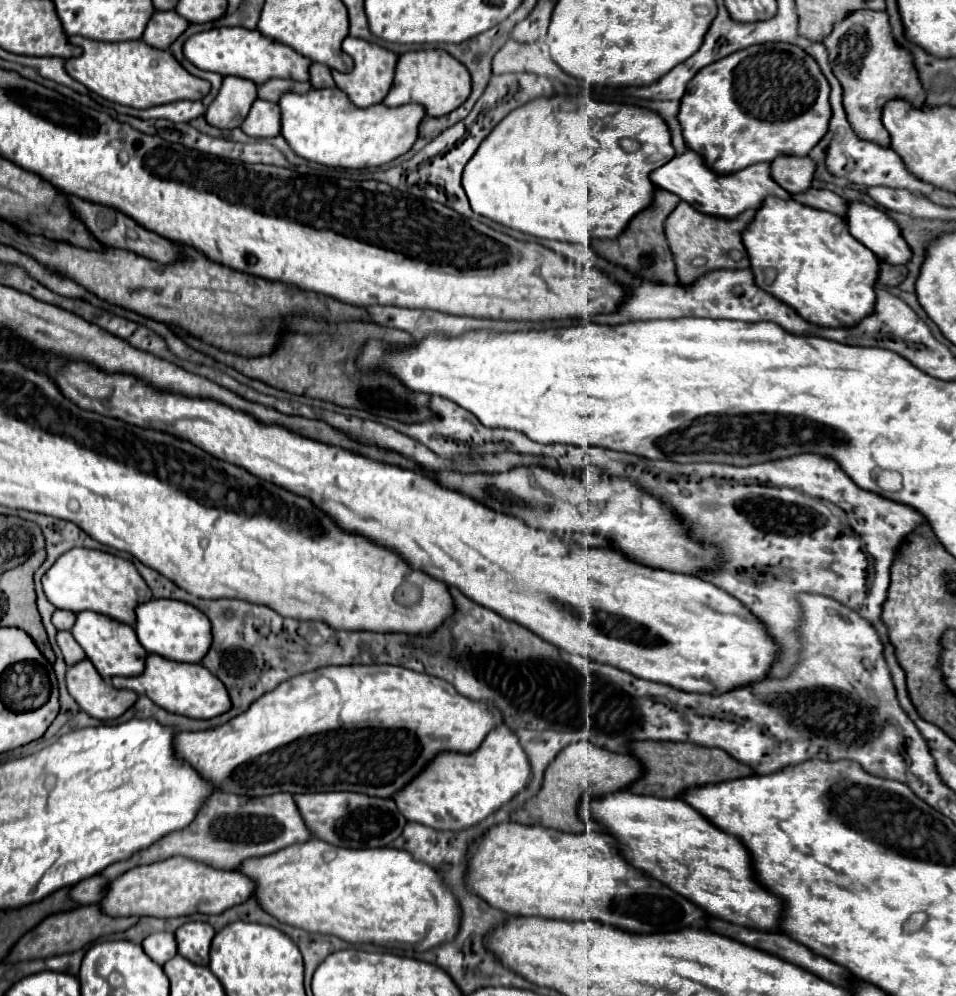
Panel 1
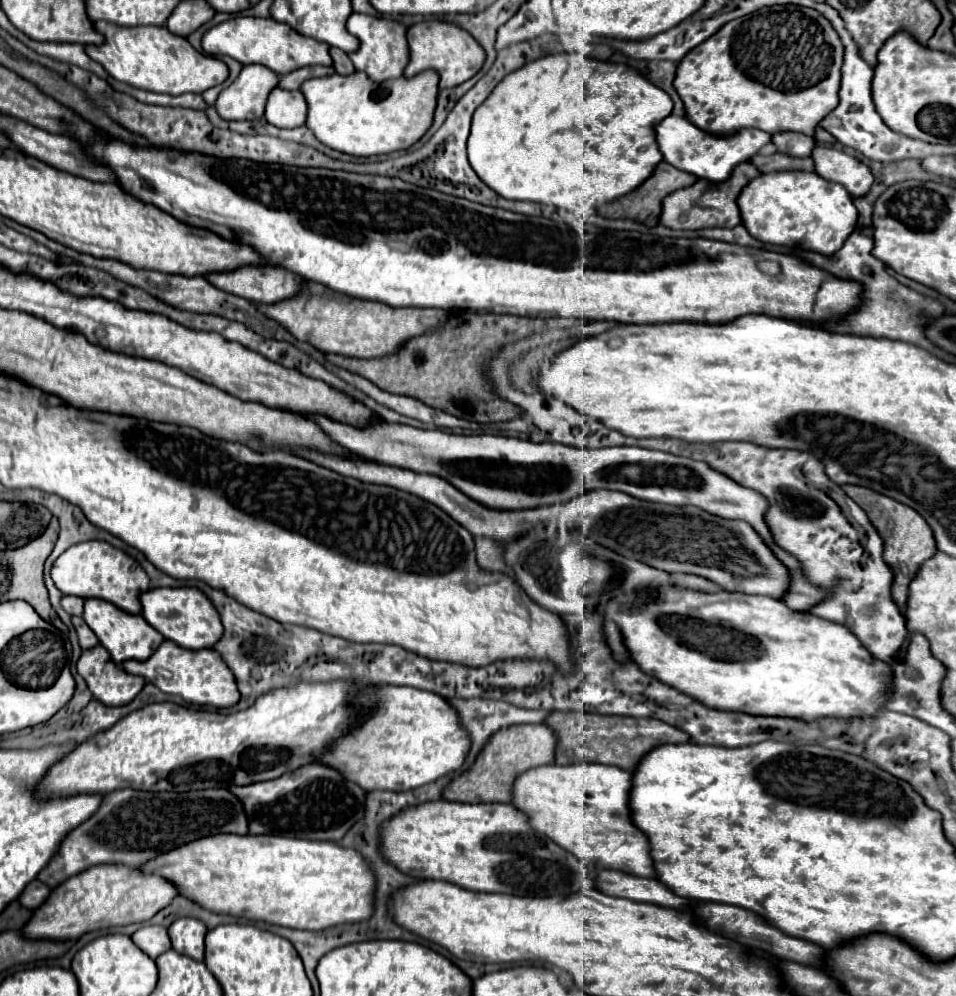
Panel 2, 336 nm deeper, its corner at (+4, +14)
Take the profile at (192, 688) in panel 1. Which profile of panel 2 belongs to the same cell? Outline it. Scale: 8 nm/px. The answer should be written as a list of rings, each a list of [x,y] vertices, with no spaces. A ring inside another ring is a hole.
[[[163,640],[161,646],[155,650],[155,654],[145,660],[127,660],[123,662],[123,668],[129,674],[143,676],[147,682],[155,684],[161,692],[165,694],[175,694],[181,696],[189,704],[199,704],[199,706],[215,706],[215,708],[229,708],[239,702],[239,690],[235,684],[235,678],[229,670],[229,666],[215,654],[215,650],[187,650],[171,640]]]

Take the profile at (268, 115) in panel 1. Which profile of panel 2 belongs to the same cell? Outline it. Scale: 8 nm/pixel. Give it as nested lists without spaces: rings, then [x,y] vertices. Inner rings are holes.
[[[271,90],[267,98],[265,118],[277,128],[297,128],[305,124],[307,104],[301,90]]]

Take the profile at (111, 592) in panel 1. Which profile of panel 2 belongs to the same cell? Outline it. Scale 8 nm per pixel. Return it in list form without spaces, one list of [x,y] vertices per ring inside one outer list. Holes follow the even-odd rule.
[[[79,542],[67,548],[53,562],[51,578],[63,594],[73,594],[81,598],[101,598],[113,602],[115,606],[131,614],[141,614],[139,594],[149,590],[149,576],[139,566],[139,562],[107,542]]]

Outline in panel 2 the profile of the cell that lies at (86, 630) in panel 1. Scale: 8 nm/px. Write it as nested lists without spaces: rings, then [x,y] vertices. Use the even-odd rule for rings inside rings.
[[[101,598],[85,600],[83,620],[95,632],[95,636],[101,642],[101,646],[107,648],[107,652],[113,658],[113,662],[117,662],[117,664],[121,664],[125,660],[147,660],[159,648],[159,644],[165,640],[155,628],[151,628],[143,620],[143,616],[135,616],[135,614],[123,612],[115,604],[107,602],[107,600],[101,600]]]

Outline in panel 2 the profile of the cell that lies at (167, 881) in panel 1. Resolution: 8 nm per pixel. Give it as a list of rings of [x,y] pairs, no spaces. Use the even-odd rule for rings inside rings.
[[[97,864],[61,882],[45,904],[35,910],[23,932],[29,938],[79,938],[81,934],[99,928],[147,922],[177,896],[179,888],[157,874],[149,874],[125,864]]]

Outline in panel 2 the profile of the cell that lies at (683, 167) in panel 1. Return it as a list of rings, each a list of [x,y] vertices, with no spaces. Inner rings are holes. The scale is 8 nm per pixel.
[[[667,116],[665,120],[659,122],[655,132],[657,132],[659,150],[667,164],[675,166],[677,170],[689,172],[697,178],[709,180],[709,182],[727,180],[731,176],[731,170],[739,162],[749,162],[763,146],[767,146],[771,142],[771,134],[767,134],[763,130],[755,130],[755,128],[741,130],[733,136],[717,138],[717,136],[711,136],[711,134],[699,130],[687,118],[681,118],[681,116]]]

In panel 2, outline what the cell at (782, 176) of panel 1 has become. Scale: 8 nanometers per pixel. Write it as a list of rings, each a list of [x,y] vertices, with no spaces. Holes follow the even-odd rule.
[[[777,132],[773,136],[773,144],[777,146],[777,152],[797,156],[797,158],[807,158],[811,156],[813,148],[817,146],[815,138],[799,132]]]

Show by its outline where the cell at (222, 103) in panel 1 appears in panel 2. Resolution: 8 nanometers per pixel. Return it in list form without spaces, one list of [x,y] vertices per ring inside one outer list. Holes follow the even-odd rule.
[[[247,64],[231,86],[227,86],[215,108],[223,120],[255,120],[265,112],[269,92],[277,86],[279,76],[259,64]]]

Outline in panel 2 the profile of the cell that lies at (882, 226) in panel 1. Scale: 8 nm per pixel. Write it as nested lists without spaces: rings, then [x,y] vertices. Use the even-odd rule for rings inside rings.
[[[821,146],[813,150],[811,158],[817,166],[815,172],[825,180],[841,184],[851,194],[851,198],[861,198],[863,194],[867,194],[867,190],[871,190],[873,174],[857,158],[841,150],[821,148]]]

